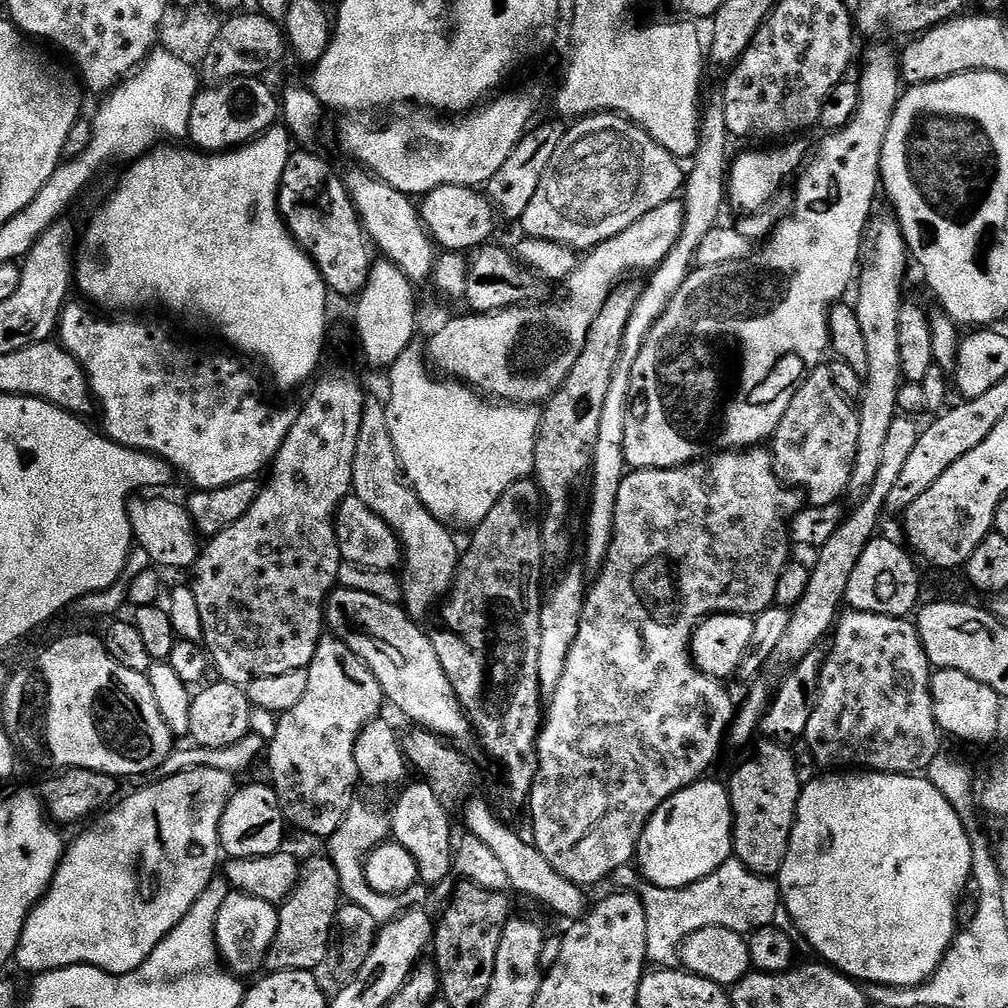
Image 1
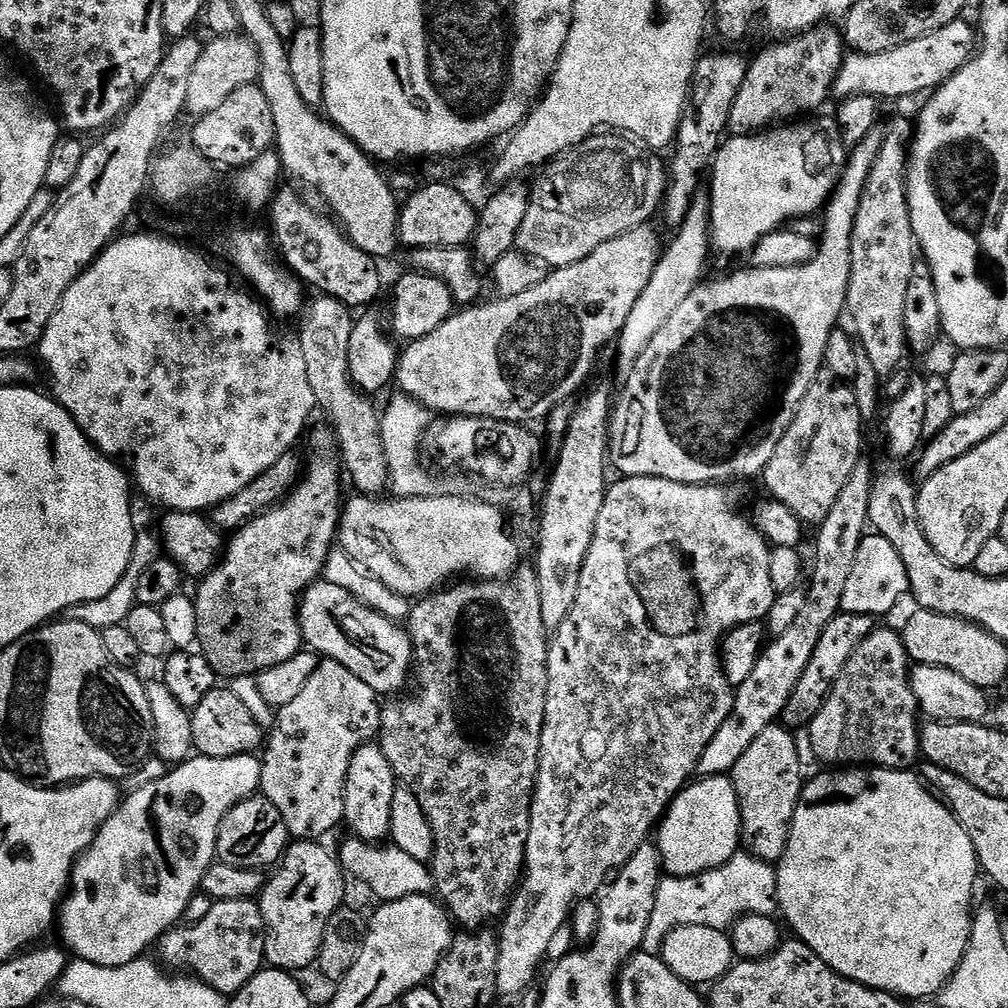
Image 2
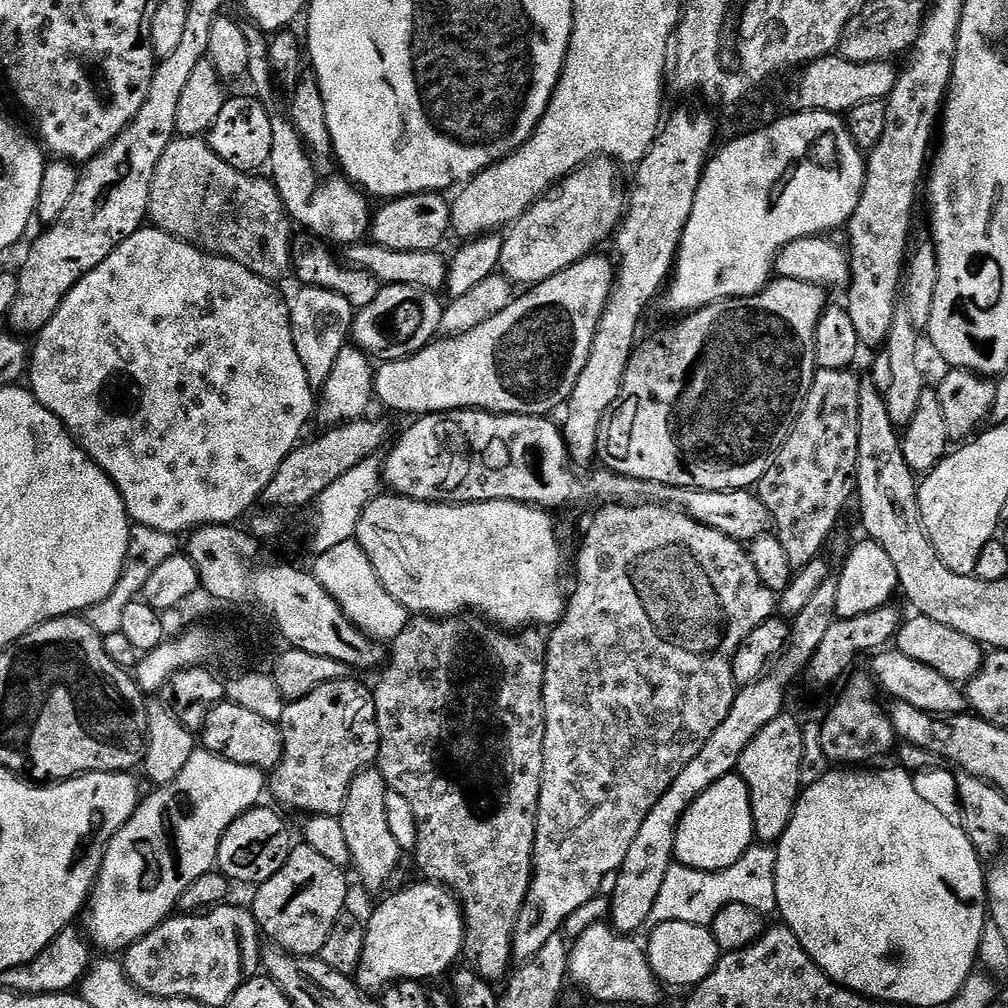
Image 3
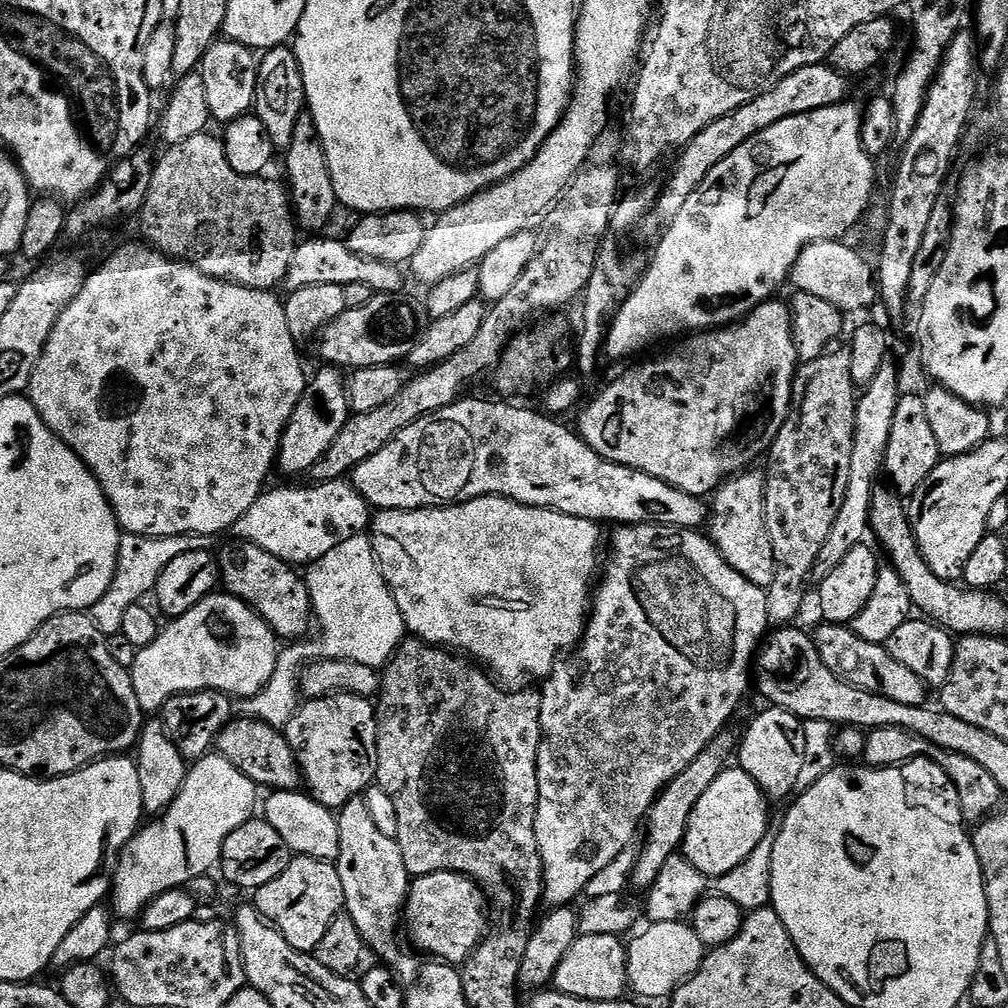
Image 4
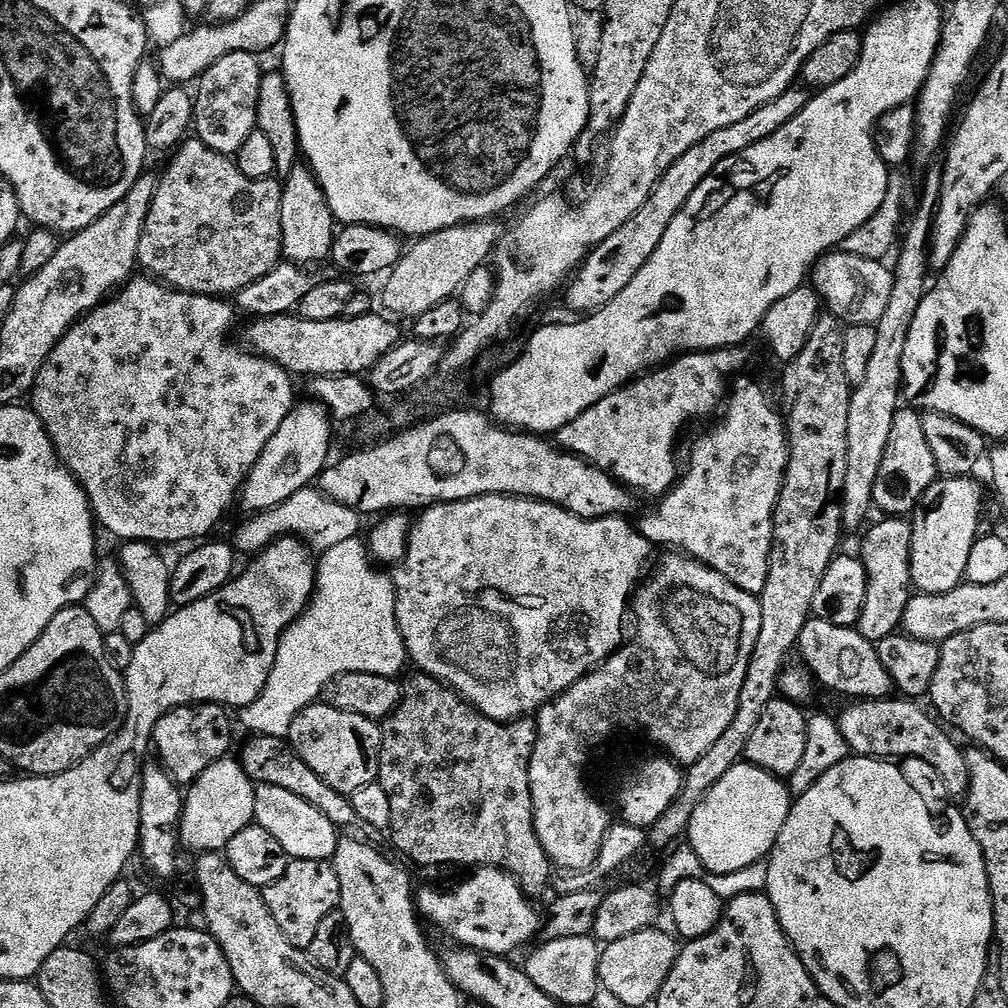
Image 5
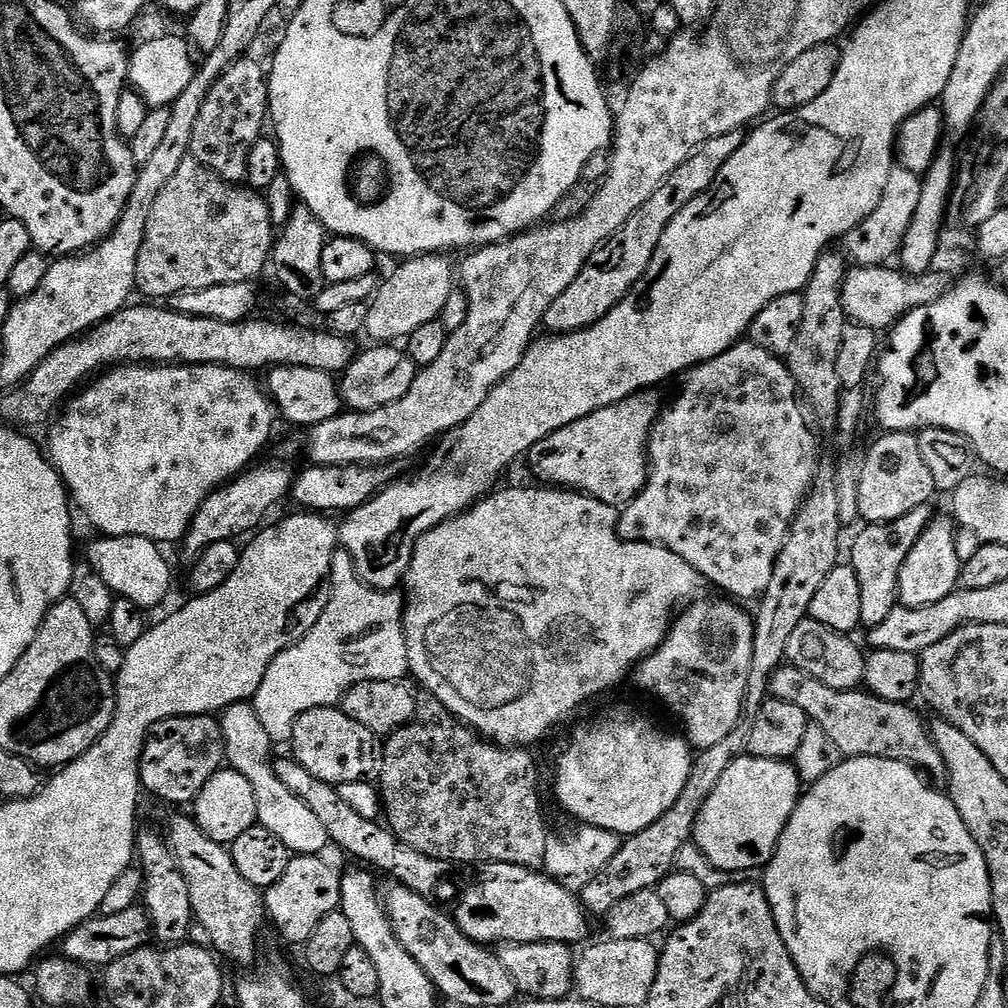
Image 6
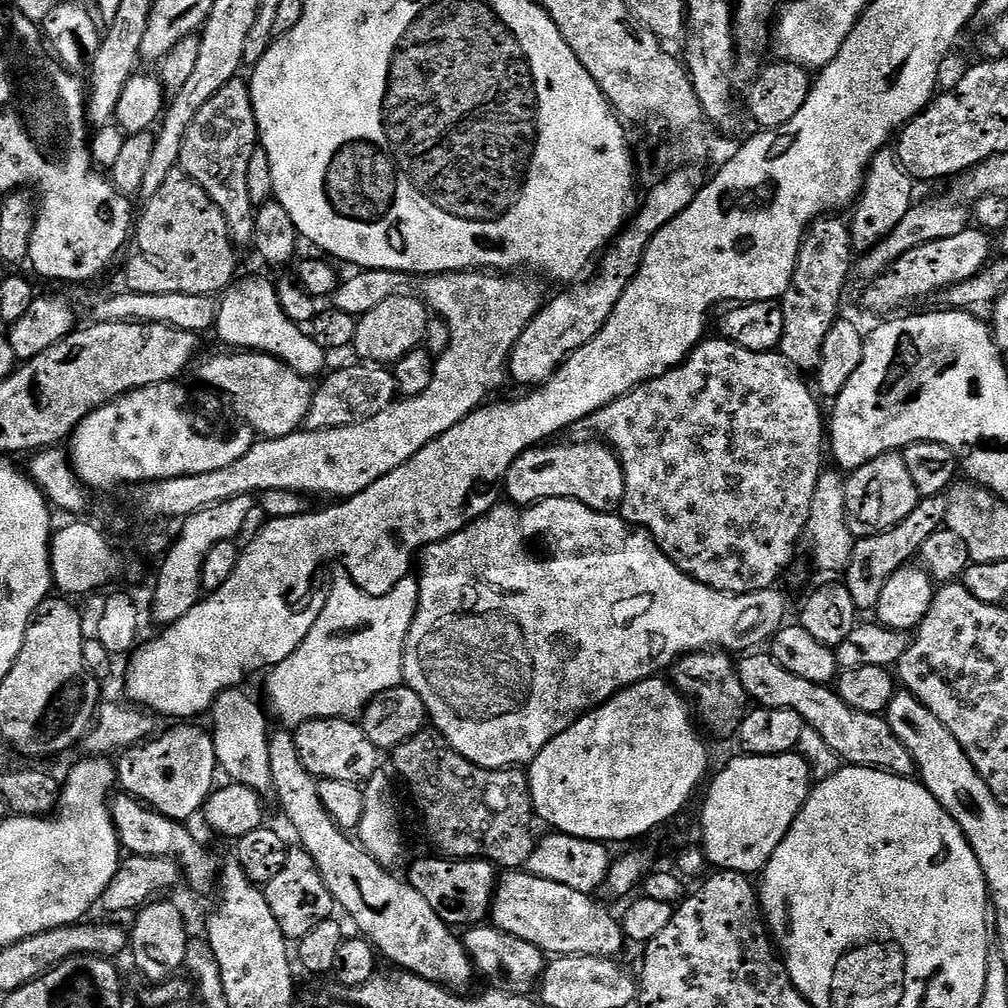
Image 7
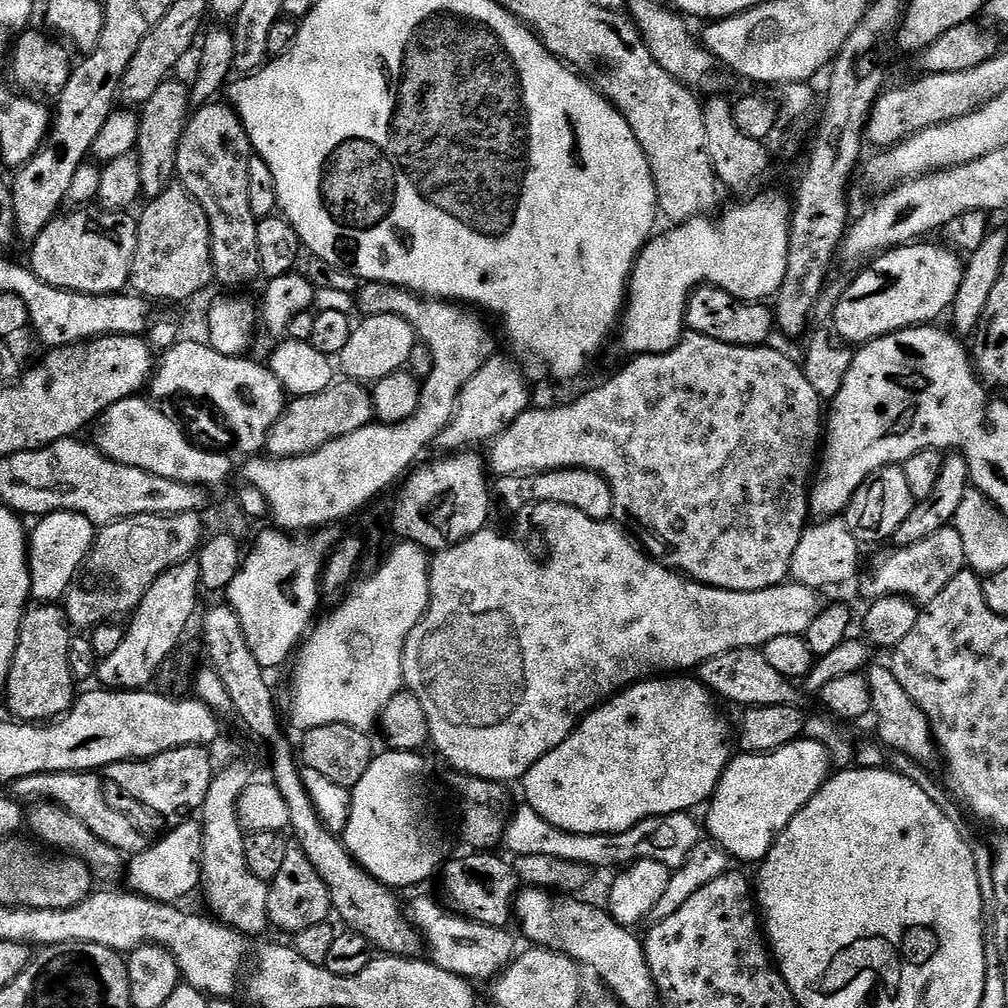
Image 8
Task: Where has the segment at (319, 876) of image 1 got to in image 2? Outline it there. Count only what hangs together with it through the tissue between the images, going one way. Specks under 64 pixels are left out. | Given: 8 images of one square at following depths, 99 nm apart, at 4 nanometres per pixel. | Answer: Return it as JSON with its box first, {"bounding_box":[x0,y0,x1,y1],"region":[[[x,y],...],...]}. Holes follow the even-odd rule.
{"bounding_box":[258,840,346,974],"region":[[[314,840],[289,843],[278,867],[271,873],[273,876],[269,875],[260,889],[258,903],[264,919],[264,959],[269,968],[300,974],[303,968],[311,964],[313,967],[320,958],[326,922],[330,922],[345,903],[346,873],[339,859],[322,845]]]}

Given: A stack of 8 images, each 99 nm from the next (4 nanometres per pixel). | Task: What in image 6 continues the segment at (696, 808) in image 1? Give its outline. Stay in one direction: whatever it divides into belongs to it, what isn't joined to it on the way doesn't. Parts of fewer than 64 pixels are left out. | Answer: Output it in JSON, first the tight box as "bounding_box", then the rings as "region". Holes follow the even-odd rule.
{"bounding_box":[694,755,801,874],"region":[[[742,755],[722,774],[714,794],[706,798],[706,806],[696,819],[694,843],[722,872],[748,874],[751,868],[763,869],[772,860],[778,838],[801,795],[800,776],[789,761]]]}

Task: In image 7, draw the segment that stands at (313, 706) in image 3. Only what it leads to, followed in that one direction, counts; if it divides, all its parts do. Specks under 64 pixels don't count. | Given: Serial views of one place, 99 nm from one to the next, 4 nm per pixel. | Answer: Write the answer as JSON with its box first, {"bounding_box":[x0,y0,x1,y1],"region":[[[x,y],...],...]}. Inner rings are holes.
{"bounding_box":[294,718,381,785],"region":[[[352,718],[338,720],[306,720],[294,732],[298,758],[310,774],[320,780],[337,780],[363,785],[377,775],[381,749],[366,738],[363,728]]]}

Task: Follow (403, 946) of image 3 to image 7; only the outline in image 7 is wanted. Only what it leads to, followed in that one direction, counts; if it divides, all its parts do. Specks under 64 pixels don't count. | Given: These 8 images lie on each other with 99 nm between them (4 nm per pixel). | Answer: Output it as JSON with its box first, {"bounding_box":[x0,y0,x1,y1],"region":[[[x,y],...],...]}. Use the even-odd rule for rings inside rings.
{"bounding_box":[490,870,626,957],"region":[[[512,870],[508,876],[499,881],[496,897],[492,900],[490,913],[491,927],[499,932],[510,934],[514,938],[522,938],[522,942],[530,942],[535,948],[553,957],[562,956],[606,956],[619,957],[619,952],[626,945],[626,937],[621,921],[616,920],[596,900],[591,900],[587,891],[570,889],[560,882],[548,881],[544,877],[532,876],[527,870]]]}

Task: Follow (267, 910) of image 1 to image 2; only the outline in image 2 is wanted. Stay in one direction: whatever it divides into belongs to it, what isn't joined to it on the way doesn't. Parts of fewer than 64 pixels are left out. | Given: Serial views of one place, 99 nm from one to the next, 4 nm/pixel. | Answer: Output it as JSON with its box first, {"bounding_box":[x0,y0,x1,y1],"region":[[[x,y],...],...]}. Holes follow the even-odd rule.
{"bounding_box":[158,899,265,998],"region":[[[255,899],[217,900],[206,918],[187,926],[177,926],[160,937],[158,960],[165,969],[183,970],[231,998],[265,967],[264,919]]]}

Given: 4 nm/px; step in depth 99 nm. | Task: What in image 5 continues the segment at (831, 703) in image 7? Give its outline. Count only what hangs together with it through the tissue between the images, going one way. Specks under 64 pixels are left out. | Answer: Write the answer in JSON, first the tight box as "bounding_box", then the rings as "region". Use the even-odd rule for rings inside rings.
{"bounding_box":[838,698,970,789],"region":[[[885,698],[883,700],[857,699],[848,702],[844,709],[838,713],[839,726],[842,736],[848,743],[849,749],[857,756],[874,756],[878,760],[891,761],[892,756],[913,756],[916,760],[925,760],[938,775],[944,779],[948,788],[967,789],[970,770],[968,769],[968,758],[965,749],[959,748],[954,741],[948,737],[949,729],[927,707],[919,708],[917,701],[912,698]]]}

